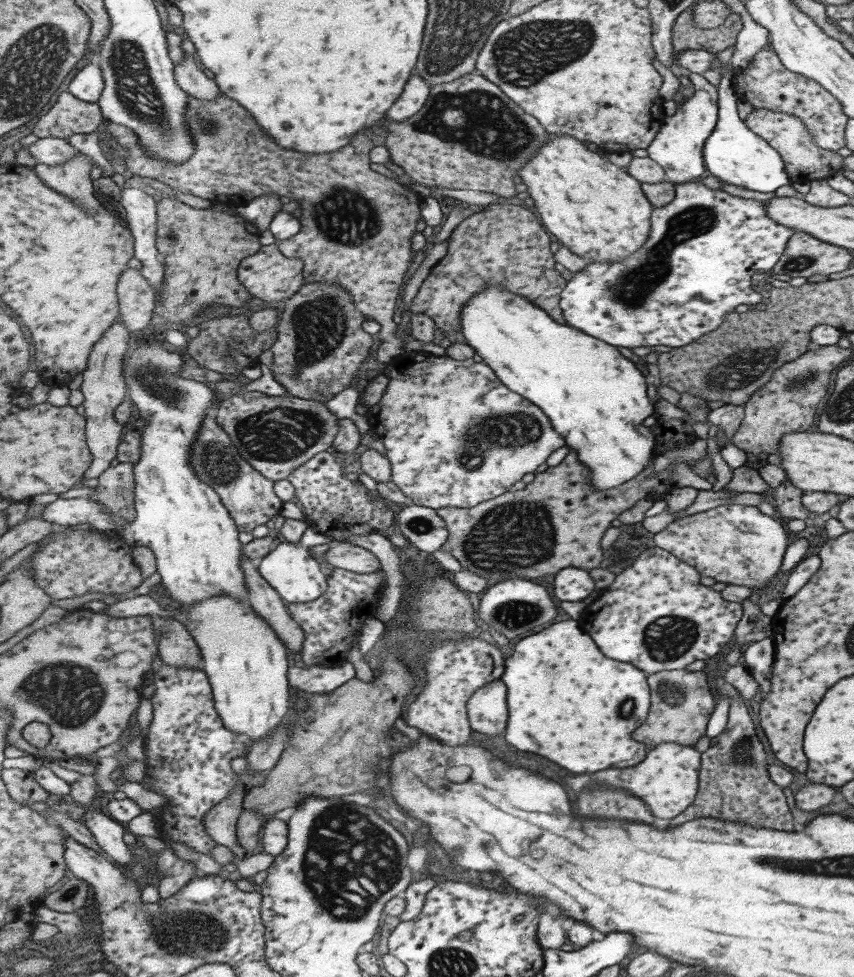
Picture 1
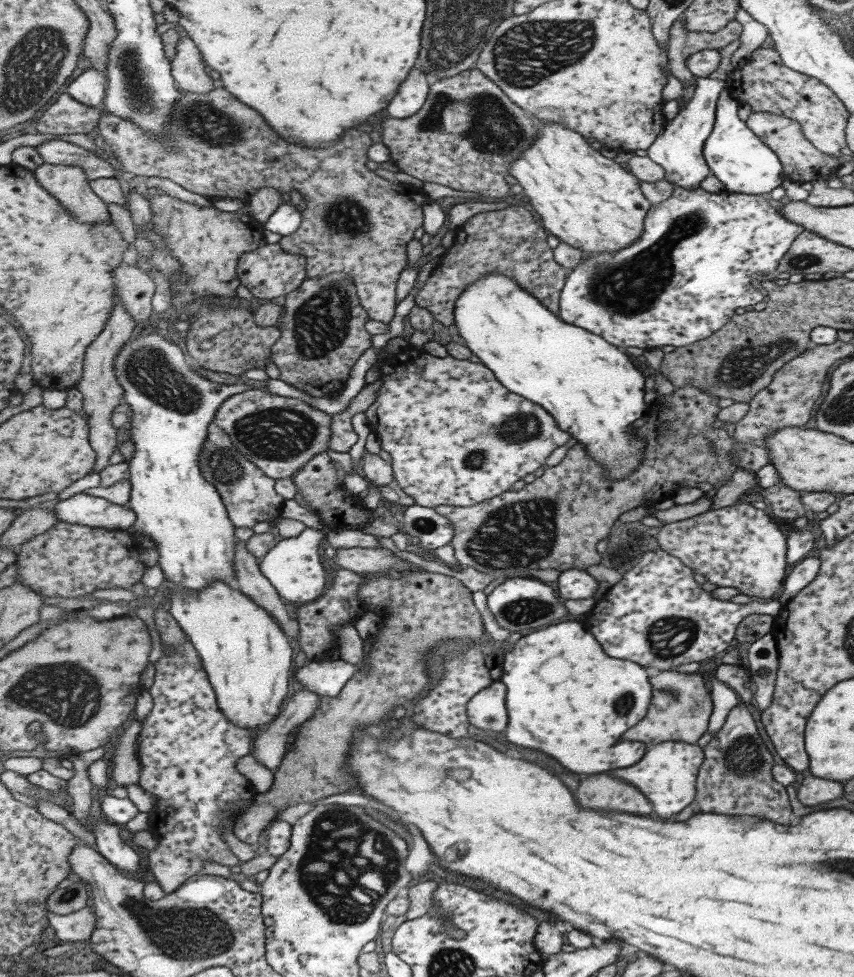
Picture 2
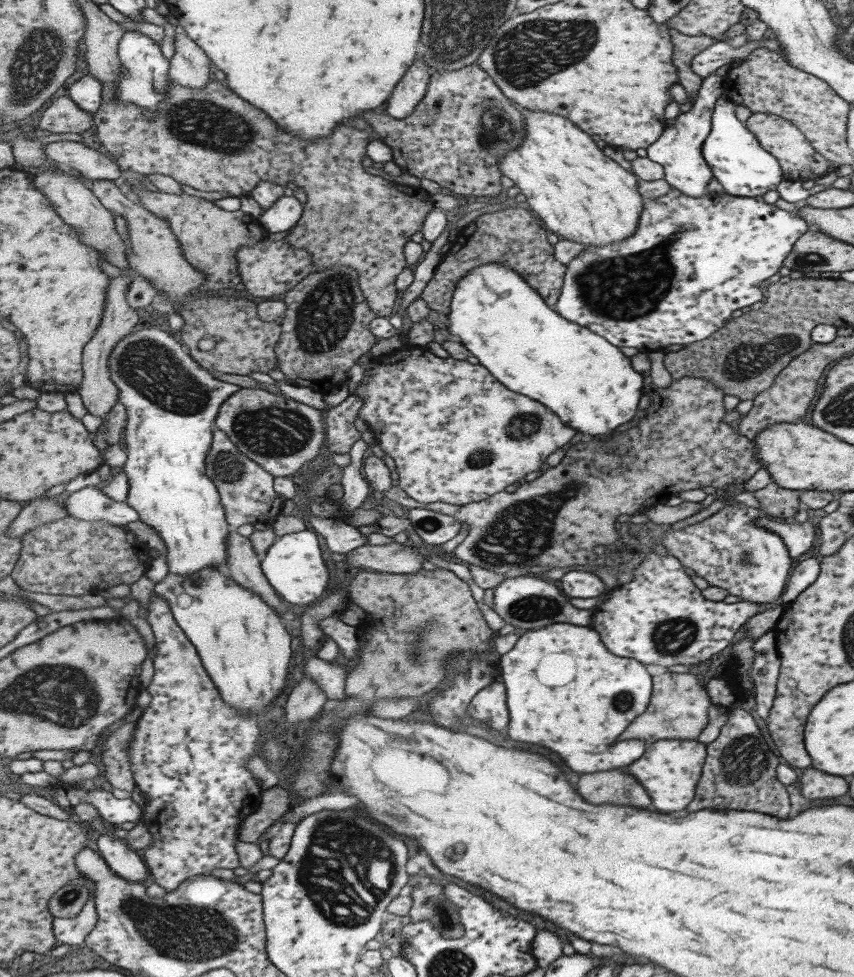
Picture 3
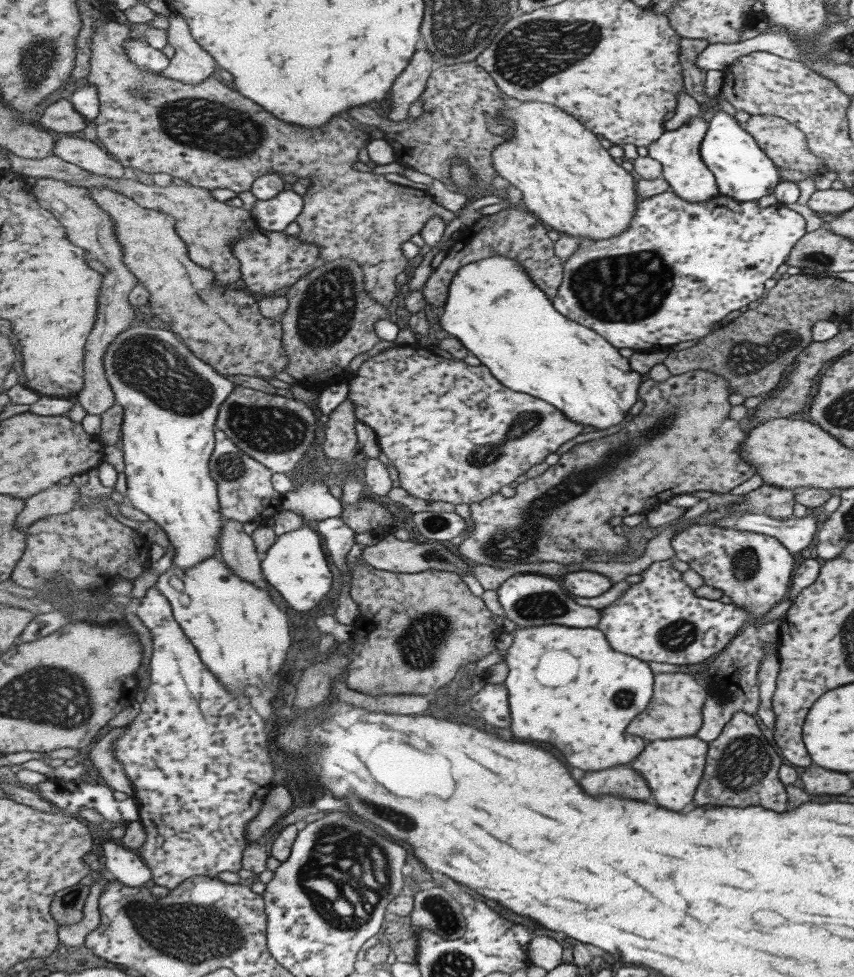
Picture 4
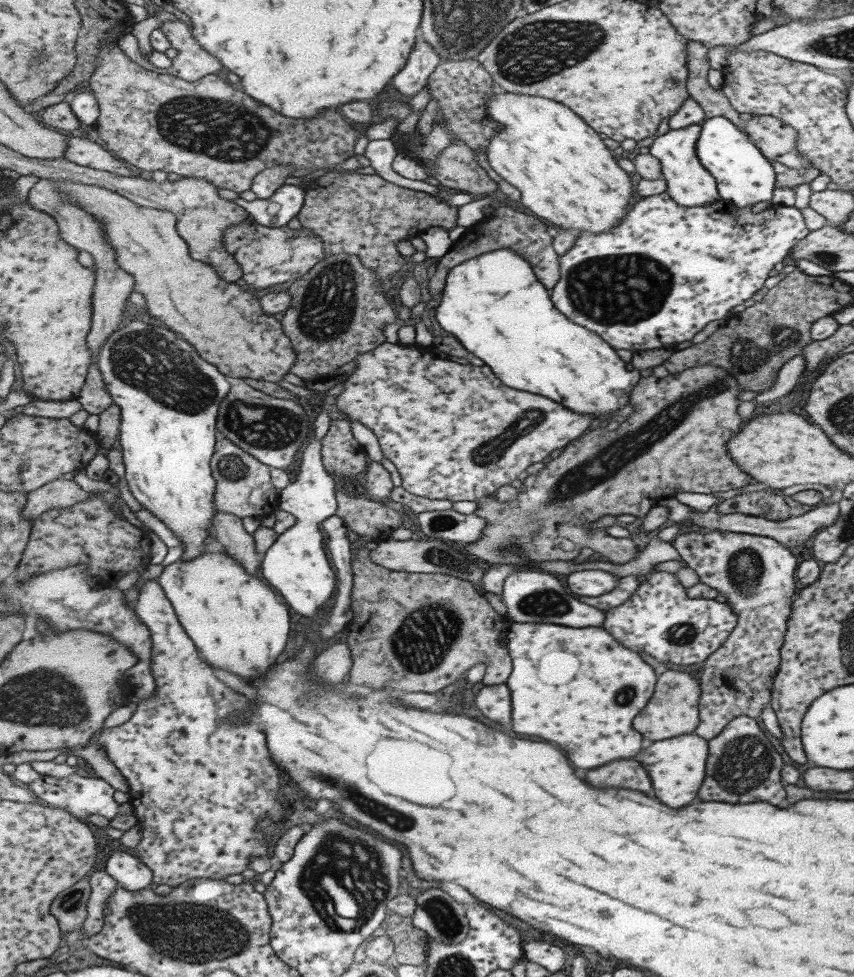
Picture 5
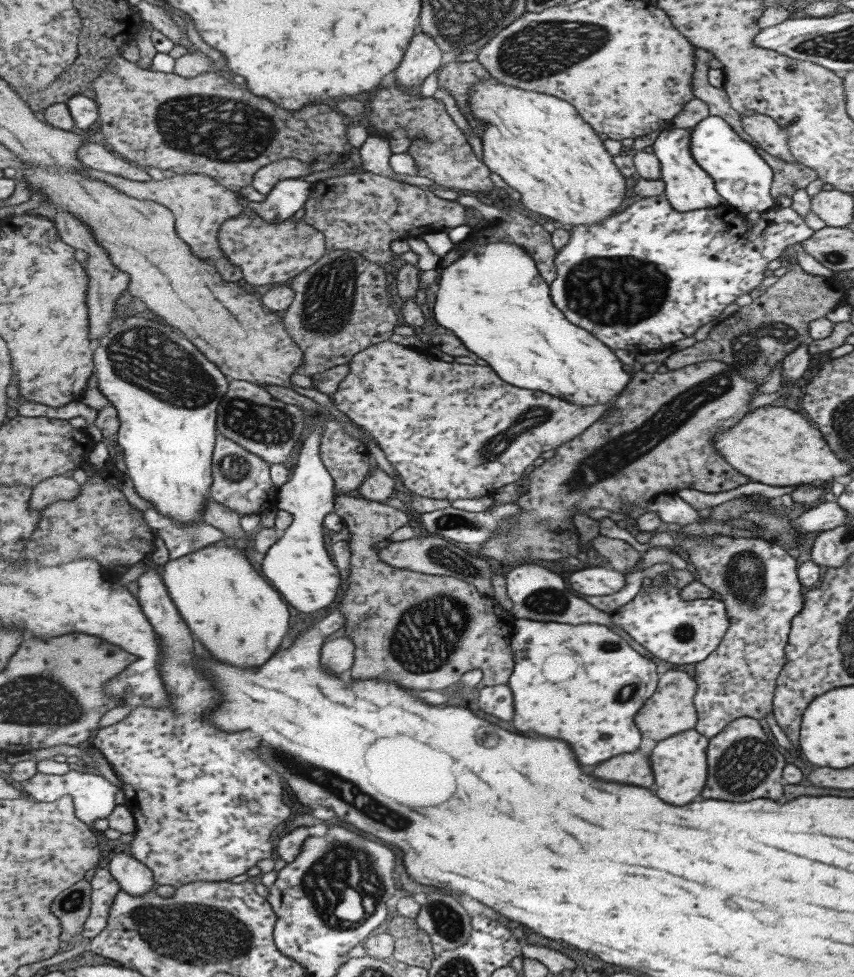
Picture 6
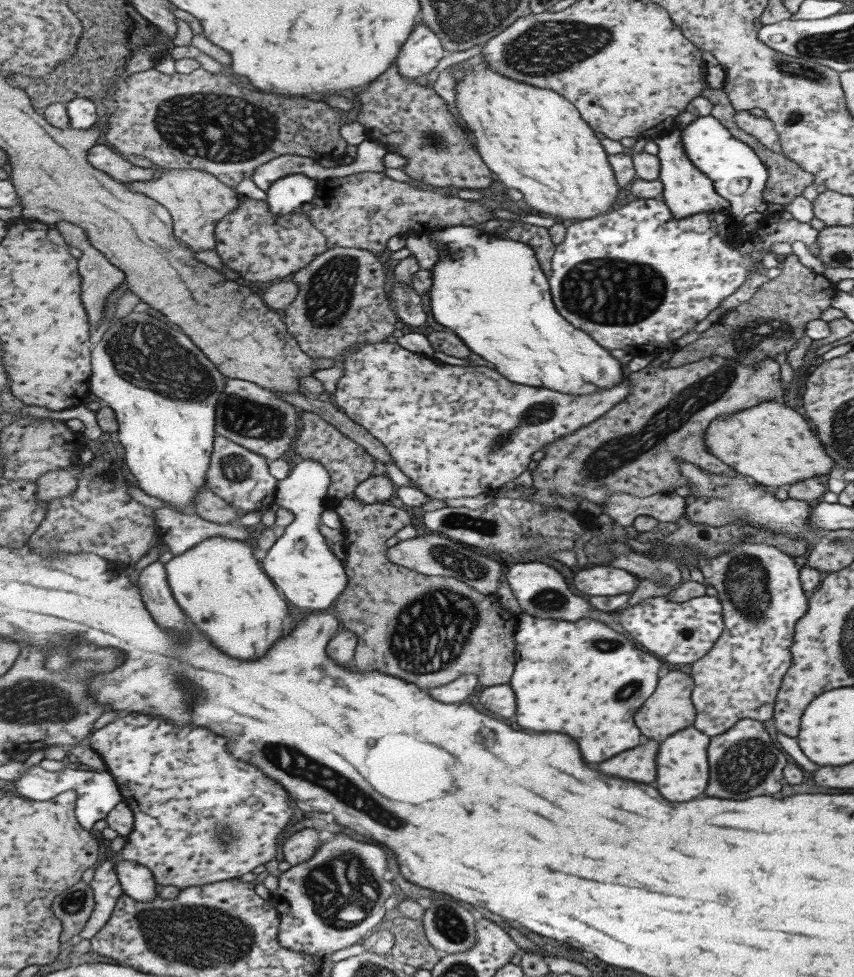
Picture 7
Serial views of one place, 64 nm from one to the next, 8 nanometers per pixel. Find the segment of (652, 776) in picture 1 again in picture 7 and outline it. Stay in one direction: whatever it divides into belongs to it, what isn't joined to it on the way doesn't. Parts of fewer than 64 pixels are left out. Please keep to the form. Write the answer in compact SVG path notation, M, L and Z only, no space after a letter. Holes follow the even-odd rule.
M689 726L689 728L675 732L673 736L667 736L659 744L659 752L657 752L657 760L655 760L657 762L655 788L659 790L659 794L663 798L675 800L675 802L685 802L705 790L707 772L709 772L709 766L707 766L709 764L709 760L707 760L709 740L711 740L711 736L703 734L695 726Z

